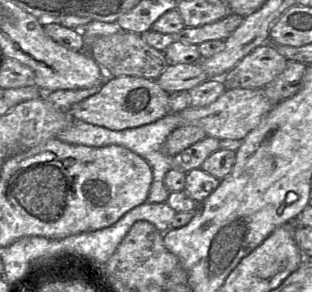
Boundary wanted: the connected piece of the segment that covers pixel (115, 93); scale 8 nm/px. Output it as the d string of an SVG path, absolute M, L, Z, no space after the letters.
M134 76L108 77L96 94L74 104L69 113L74 120L122 131L153 123L166 116L170 112L168 96L169 93L160 87L157 80Z

